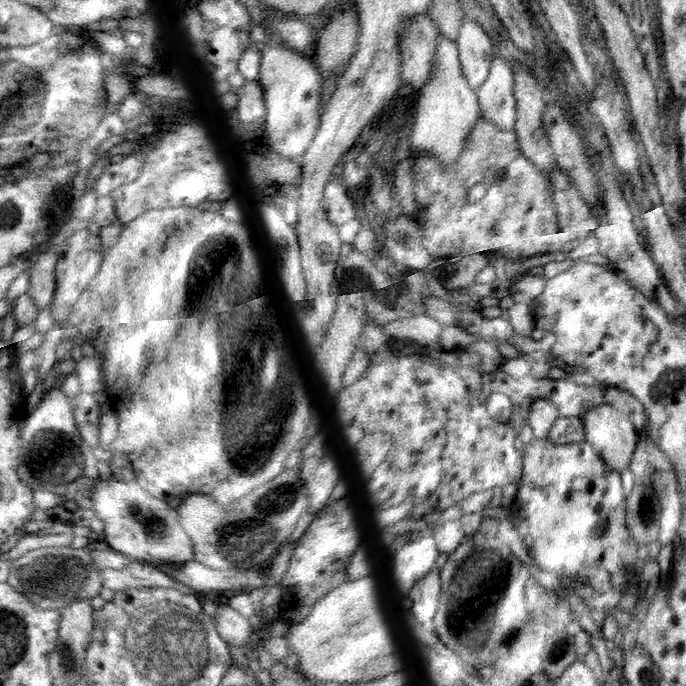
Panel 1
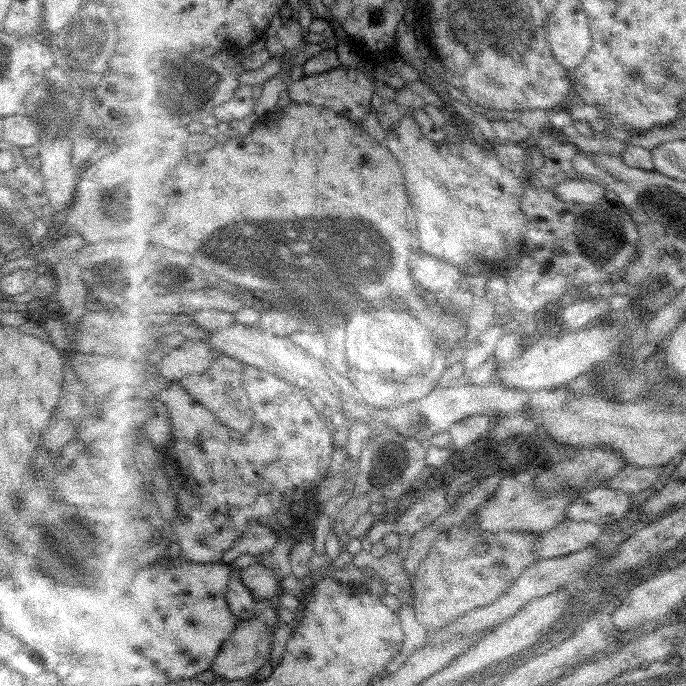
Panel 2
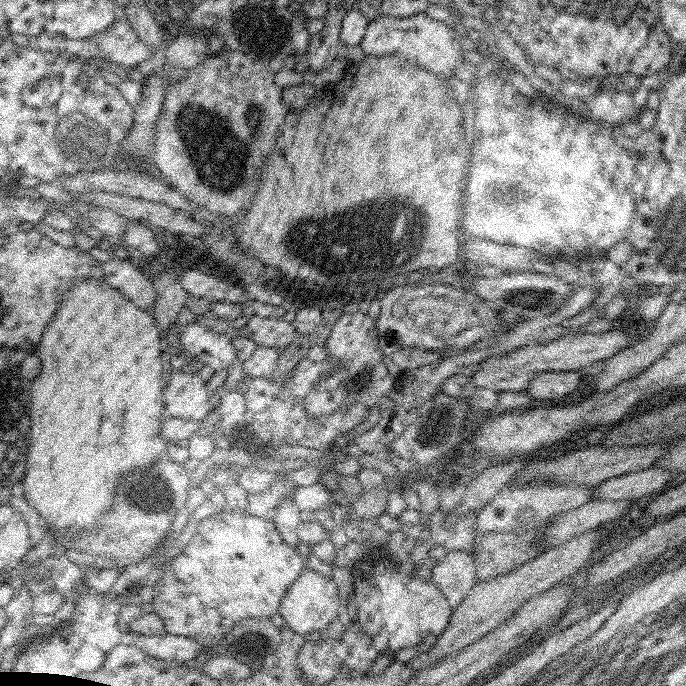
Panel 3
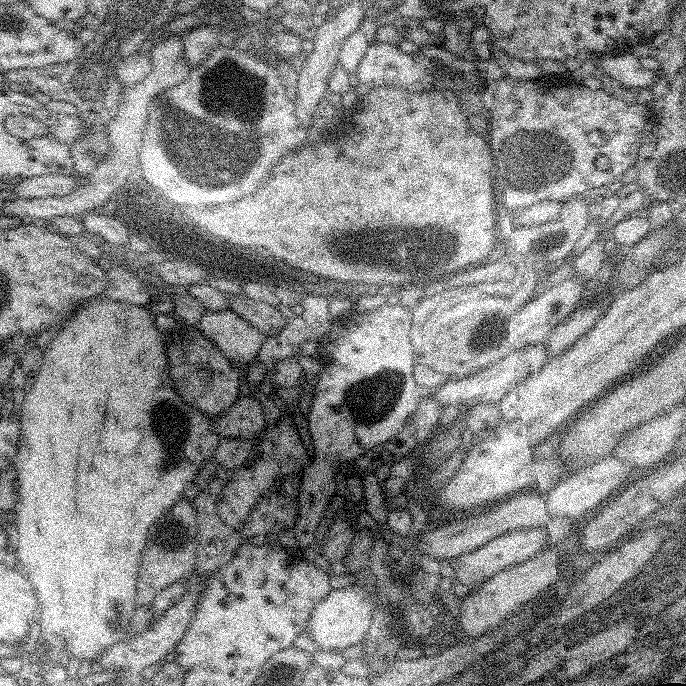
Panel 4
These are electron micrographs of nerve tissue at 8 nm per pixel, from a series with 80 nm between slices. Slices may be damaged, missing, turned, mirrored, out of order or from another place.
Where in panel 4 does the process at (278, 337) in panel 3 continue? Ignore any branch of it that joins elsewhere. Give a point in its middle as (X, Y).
(267, 318)

